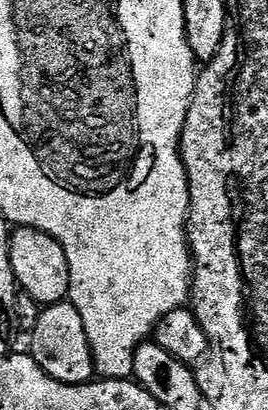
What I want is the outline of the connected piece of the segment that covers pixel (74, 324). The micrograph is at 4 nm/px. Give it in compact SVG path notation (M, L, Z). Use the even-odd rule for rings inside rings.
M70 300L54 302L38 311L39 319L31 330L31 347L29 353L37 365L53 380L61 380L61 384L85 384L96 377L95 358L91 354L89 336L85 332L85 320L81 320L81 312Z

